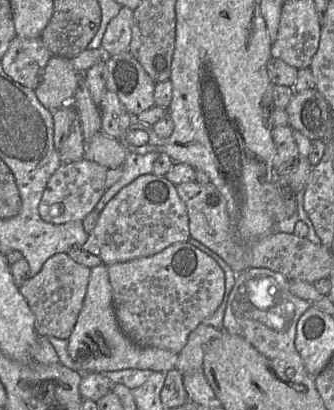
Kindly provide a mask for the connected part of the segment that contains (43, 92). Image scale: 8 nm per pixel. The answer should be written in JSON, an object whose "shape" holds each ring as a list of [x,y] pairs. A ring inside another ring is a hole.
{"shape":[[[52,55],[34,90],[35,95],[46,109],[54,112],[64,104],[72,103],[82,74],[74,69],[71,59]]]}

